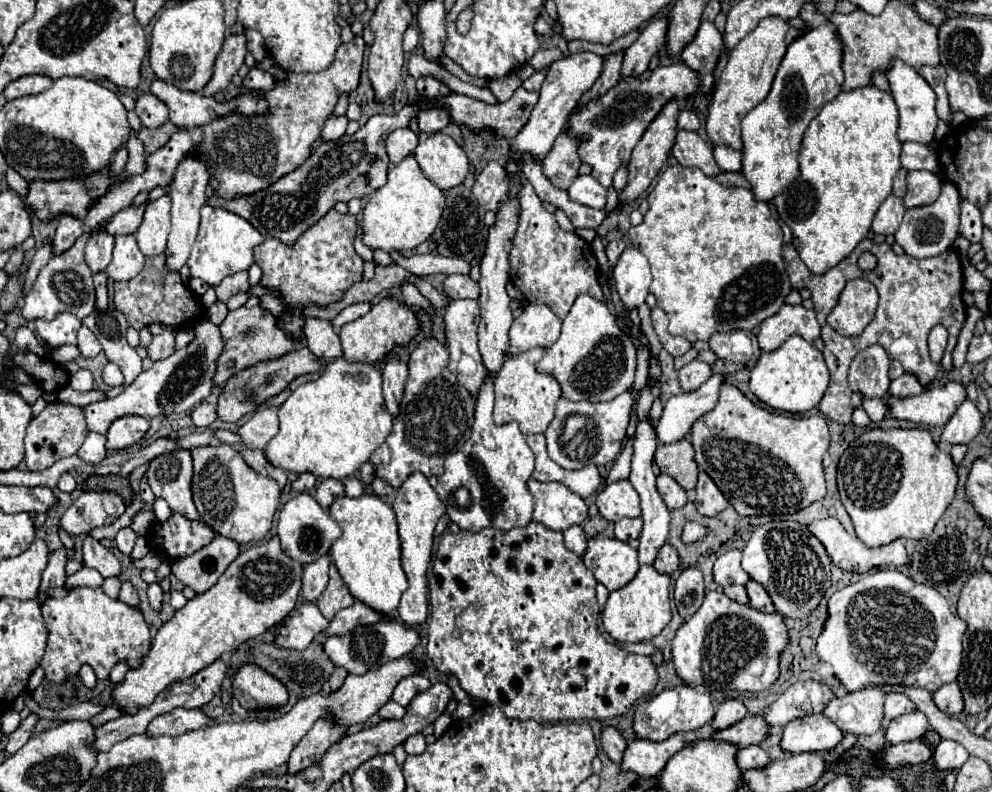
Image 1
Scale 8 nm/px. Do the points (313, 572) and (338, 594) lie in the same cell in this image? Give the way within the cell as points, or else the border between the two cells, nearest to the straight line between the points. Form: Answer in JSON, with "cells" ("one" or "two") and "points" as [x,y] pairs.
{"cells":"two","points":[[315,602],[318,600],[318,597],[322,595],[324,589],[328,586],[329,568],[331,567],[332,563]]}

